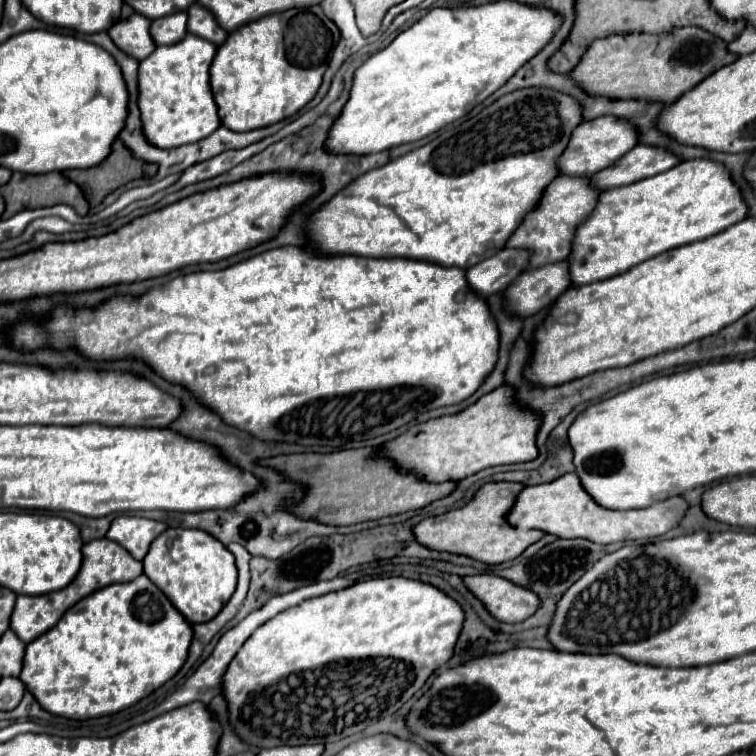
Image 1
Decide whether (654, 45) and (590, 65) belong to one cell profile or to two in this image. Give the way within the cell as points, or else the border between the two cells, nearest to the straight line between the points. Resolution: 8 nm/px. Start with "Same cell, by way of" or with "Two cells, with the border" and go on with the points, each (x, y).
Same cell, by way of (620, 64)

